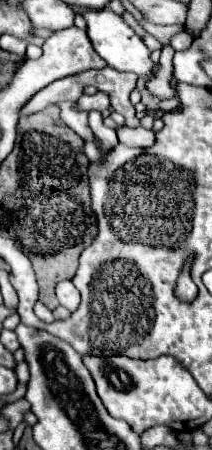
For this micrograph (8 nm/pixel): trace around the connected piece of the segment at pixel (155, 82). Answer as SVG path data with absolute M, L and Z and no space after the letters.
M163 47L161 49L161 59L159 59L159 67L155 69L155 75L151 75L151 79L147 79L145 87L147 91L157 97L157 99L171 99L175 95L175 89L171 85L173 79L173 47Z

